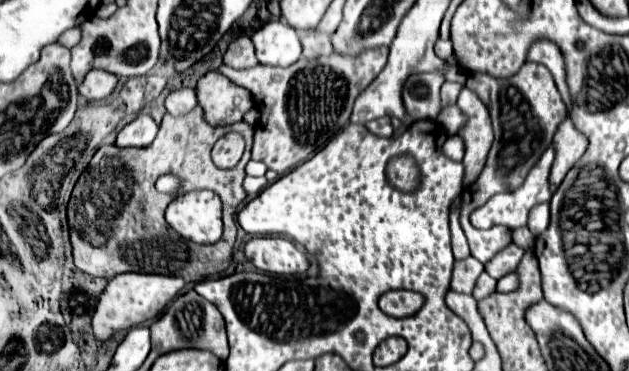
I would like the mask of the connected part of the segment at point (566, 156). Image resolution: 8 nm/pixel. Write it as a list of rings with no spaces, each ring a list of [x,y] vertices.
[[[566,117],[556,135],[554,135],[554,147],[556,147],[556,159],[552,165],[552,173],[550,173],[550,191],[554,193],[558,189],[558,185],[564,181],[566,173],[576,165],[576,161],[582,157],[582,153],[586,151],[586,137],[582,133],[578,133],[578,129],[574,129],[574,123],[570,121],[570,117]]]

